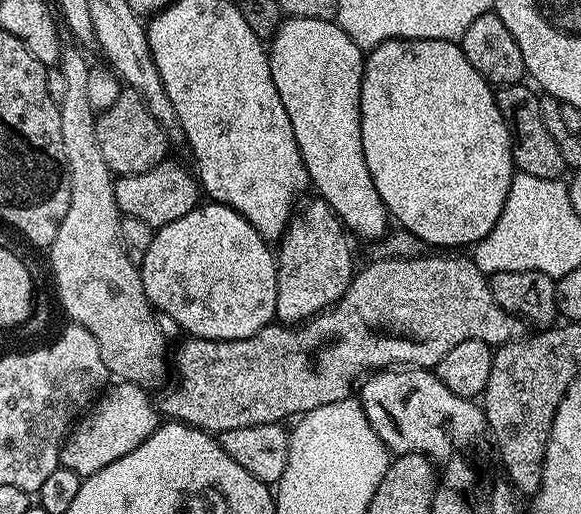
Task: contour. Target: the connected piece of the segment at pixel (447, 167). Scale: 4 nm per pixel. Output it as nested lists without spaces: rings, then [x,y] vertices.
[[[394,37],[391,41],[379,43],[375,48],[368,50],[361,84],[361,138],[363,139],[363,159],[367,159],[367,171],[371,171],[371,179],[375,183],[375,191],[379,191],[379,199],[383,199],[385,210],[394,222],[397,221],[402,230],[410,238],[418,237],[425,245],[438,245],[441,251],[457,251],[460,245],[473,247],[484,239],[499,219],[507,201],[508,191],[511,188],[515,174],[513,163],[513,138],[509,136],[509,124],[497,106],[494,86],[471,67],[467,55],[463,55],[457,41],[443,39],[419,39],[408,41],[406,37]]]

